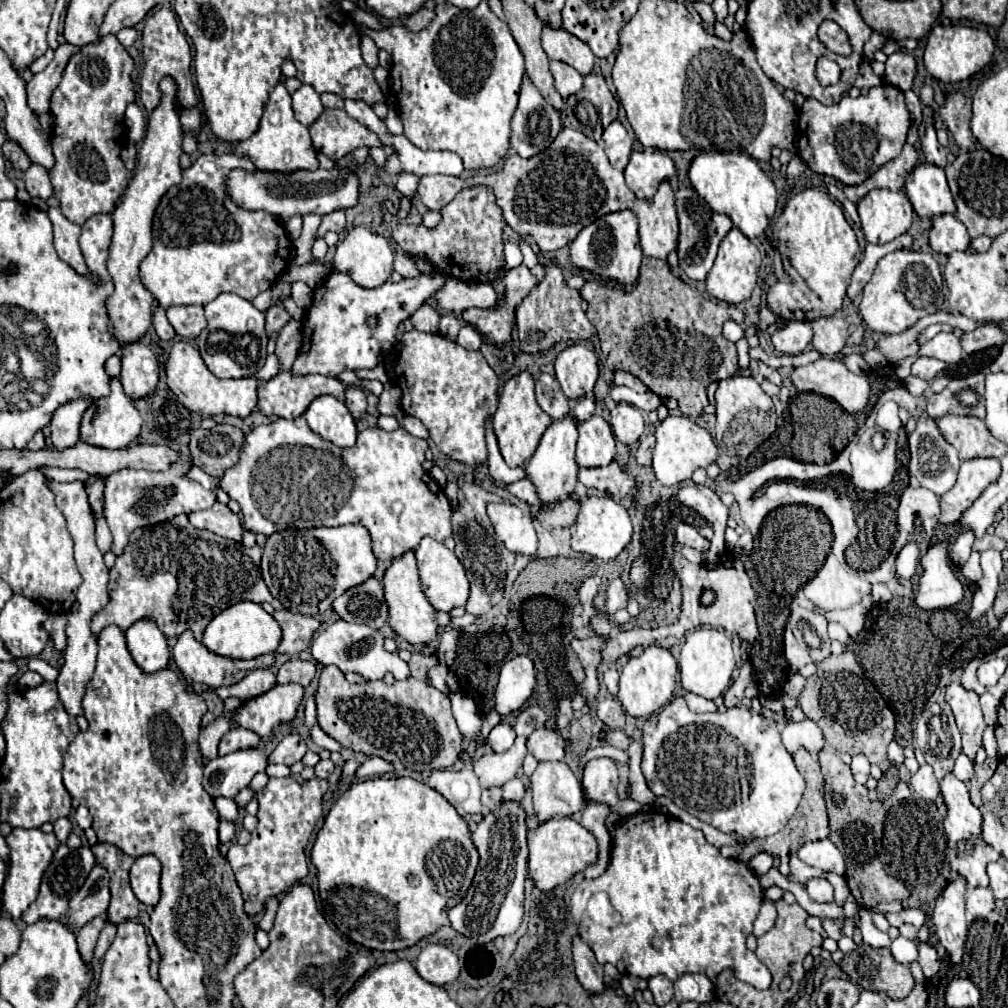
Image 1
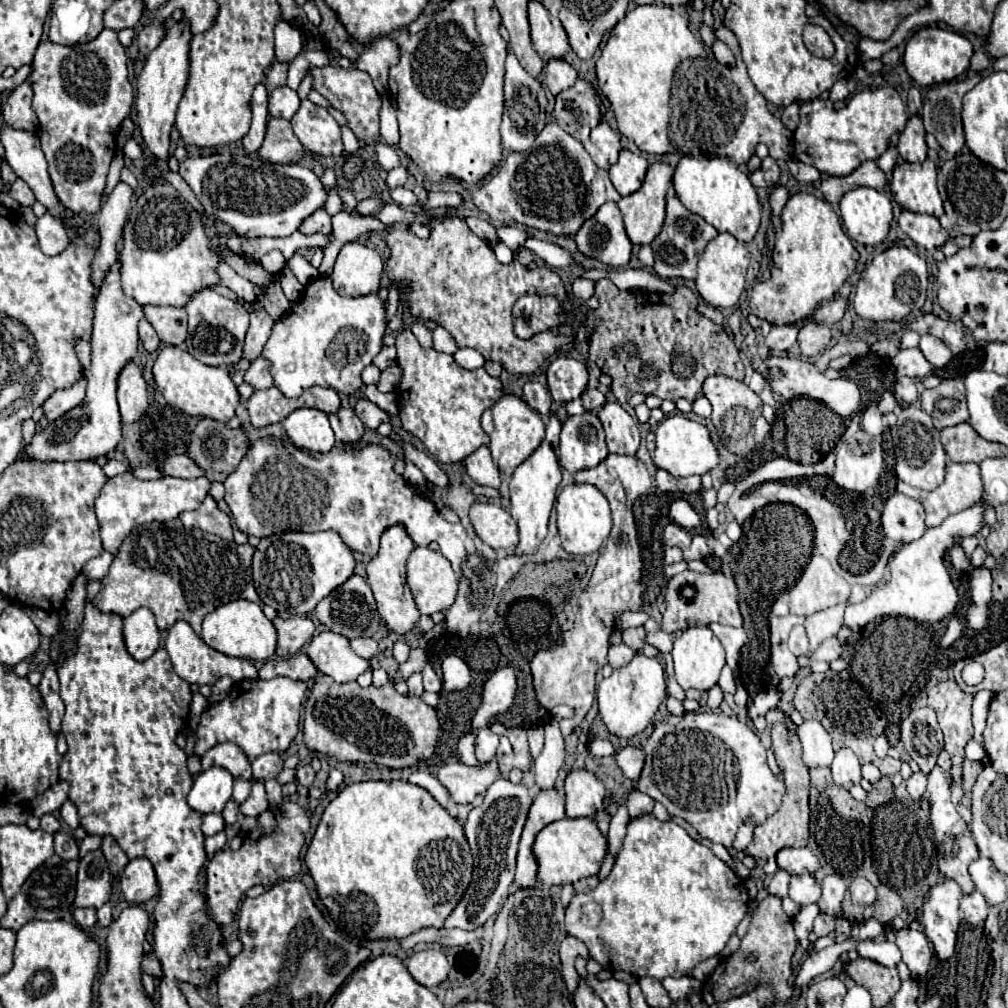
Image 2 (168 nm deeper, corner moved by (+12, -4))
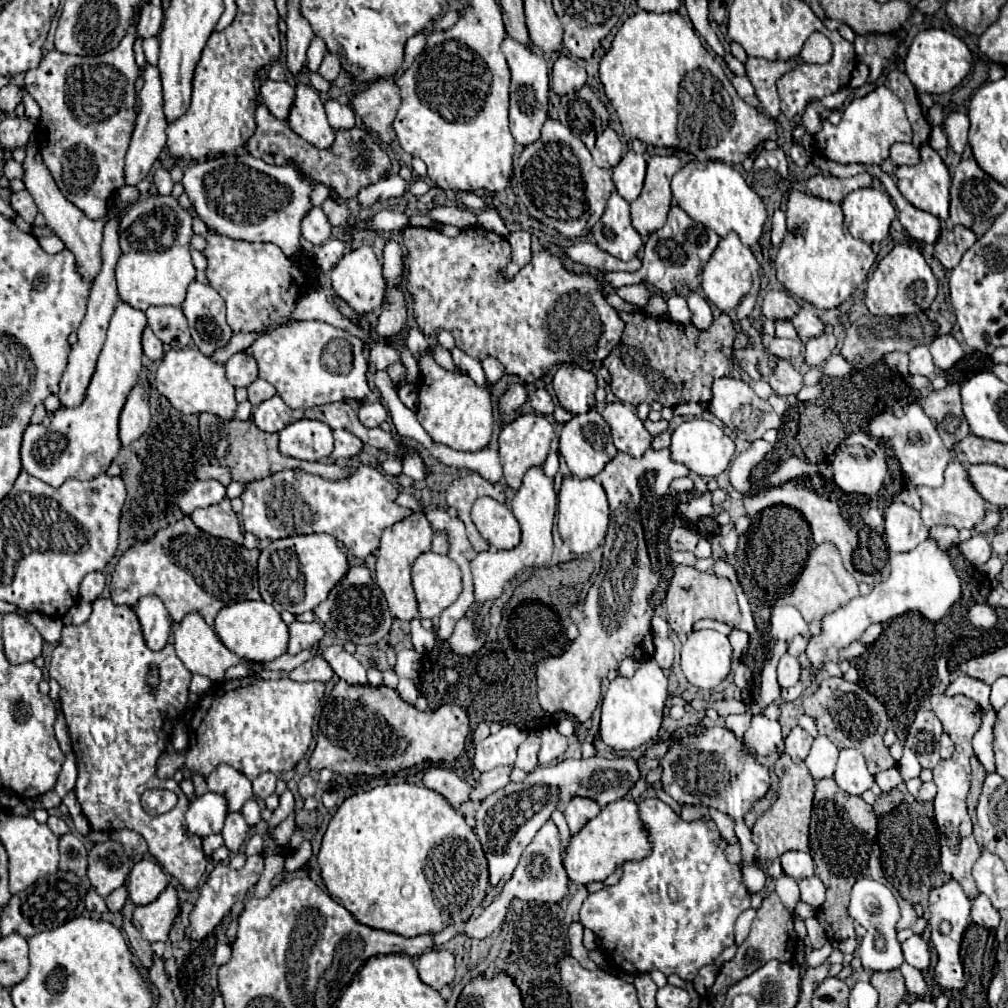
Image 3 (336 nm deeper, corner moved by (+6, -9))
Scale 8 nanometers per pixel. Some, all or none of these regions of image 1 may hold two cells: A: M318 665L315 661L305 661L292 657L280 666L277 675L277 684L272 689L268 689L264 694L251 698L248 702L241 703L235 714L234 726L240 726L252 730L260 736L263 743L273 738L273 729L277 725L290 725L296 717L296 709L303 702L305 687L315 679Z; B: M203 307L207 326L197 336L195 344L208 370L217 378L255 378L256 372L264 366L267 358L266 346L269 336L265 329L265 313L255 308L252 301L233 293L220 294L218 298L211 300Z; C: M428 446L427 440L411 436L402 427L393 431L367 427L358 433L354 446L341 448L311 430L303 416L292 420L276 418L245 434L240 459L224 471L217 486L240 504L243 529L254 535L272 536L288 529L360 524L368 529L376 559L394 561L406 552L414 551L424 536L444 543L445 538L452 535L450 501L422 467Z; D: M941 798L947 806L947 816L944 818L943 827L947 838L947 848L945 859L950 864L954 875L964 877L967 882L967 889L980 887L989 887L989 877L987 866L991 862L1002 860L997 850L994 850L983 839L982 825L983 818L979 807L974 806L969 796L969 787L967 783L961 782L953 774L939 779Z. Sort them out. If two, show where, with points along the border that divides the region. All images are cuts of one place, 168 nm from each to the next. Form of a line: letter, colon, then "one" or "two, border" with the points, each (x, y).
A: two, border (277, 683), (292, 682), (304, 687)
B: one
C: one
D: one

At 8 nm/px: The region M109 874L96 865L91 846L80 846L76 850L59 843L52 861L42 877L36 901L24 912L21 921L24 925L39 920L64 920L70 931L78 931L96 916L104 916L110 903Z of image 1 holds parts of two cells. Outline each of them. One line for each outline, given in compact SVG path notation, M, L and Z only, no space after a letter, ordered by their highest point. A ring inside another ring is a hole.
M59 843L54 851L52 861L42 877L36 901L24 912L21 918L22 924L34 924L41 919L64 920L72 897L80 890L94 865L96 865L96 859L91 846L80 846L80 848L72 850L72 848L68 848L66 843Z
M94 865L80 890L72 897L65 921L70 931L78 931L96 916L104 916L110 903L109 874Z

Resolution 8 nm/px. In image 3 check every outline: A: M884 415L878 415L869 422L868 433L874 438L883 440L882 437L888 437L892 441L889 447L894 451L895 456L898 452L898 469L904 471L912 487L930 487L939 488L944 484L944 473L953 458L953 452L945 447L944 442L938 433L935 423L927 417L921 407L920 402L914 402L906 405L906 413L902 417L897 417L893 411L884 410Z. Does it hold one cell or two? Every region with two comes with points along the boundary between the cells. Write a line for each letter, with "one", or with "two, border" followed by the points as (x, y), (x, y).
A: one

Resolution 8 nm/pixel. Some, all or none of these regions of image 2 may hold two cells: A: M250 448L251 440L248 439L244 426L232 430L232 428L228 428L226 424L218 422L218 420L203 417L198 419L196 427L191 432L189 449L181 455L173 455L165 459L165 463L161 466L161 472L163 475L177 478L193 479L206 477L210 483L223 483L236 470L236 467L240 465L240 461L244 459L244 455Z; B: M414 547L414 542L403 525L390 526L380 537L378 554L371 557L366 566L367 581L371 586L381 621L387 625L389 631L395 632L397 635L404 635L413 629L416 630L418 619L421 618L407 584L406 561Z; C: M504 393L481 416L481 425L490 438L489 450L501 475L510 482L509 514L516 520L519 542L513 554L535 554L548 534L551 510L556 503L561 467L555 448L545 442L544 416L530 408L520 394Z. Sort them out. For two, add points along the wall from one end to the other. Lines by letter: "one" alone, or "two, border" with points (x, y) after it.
A: two, border (184, 453), (204, 470), (205, 476)
B: one
C: two, border (544, 441), (524, 460), (507, 478)

